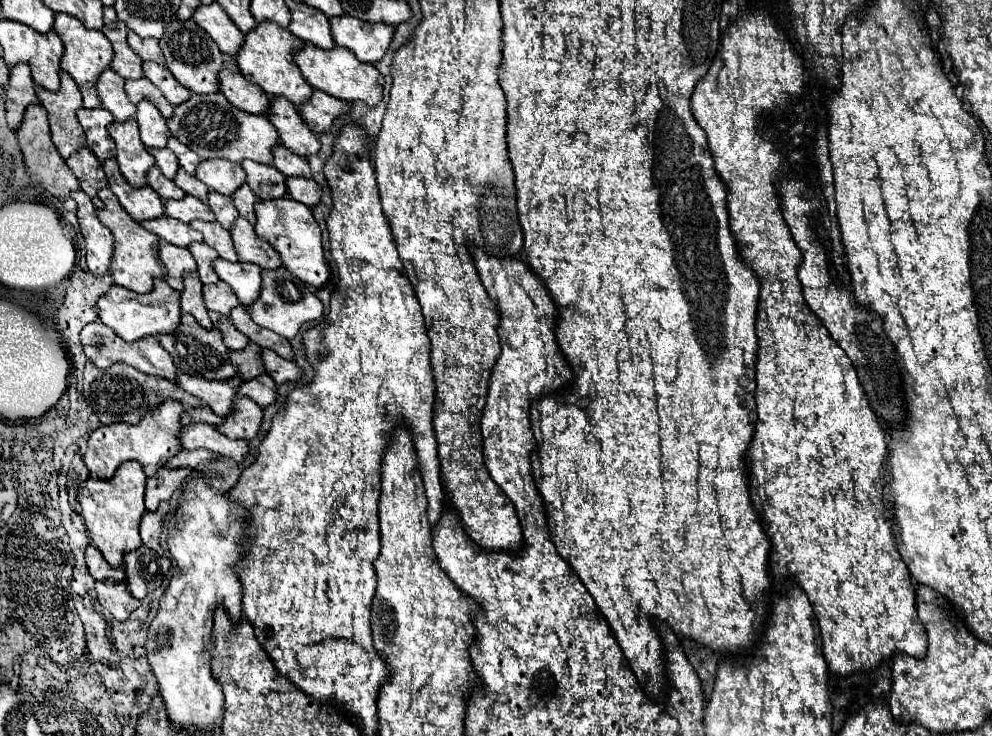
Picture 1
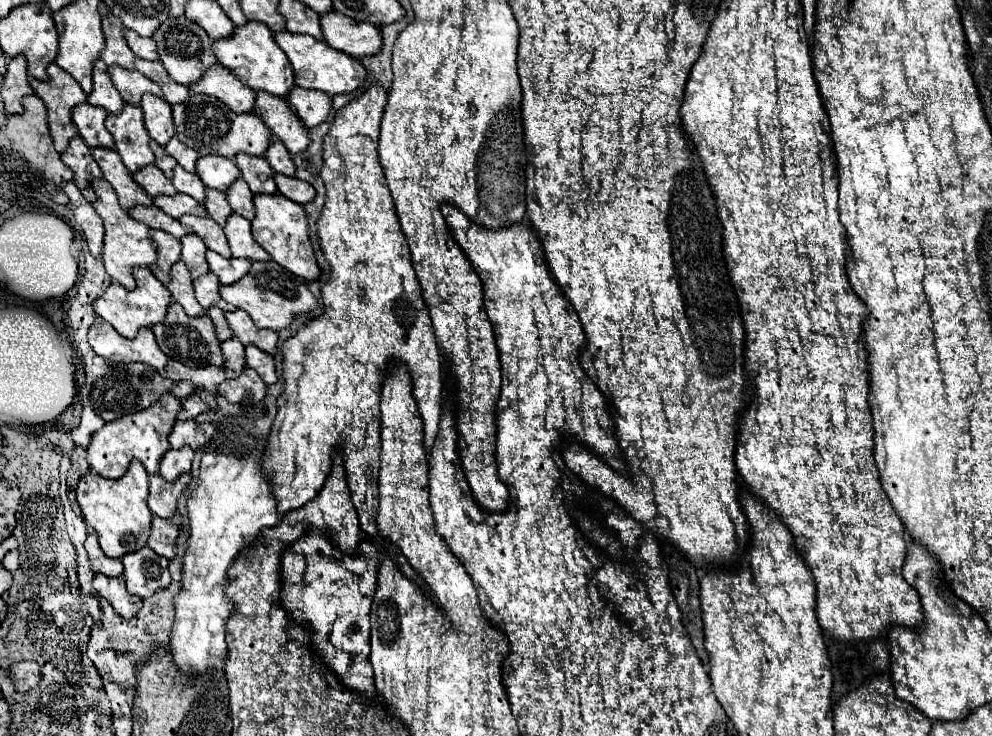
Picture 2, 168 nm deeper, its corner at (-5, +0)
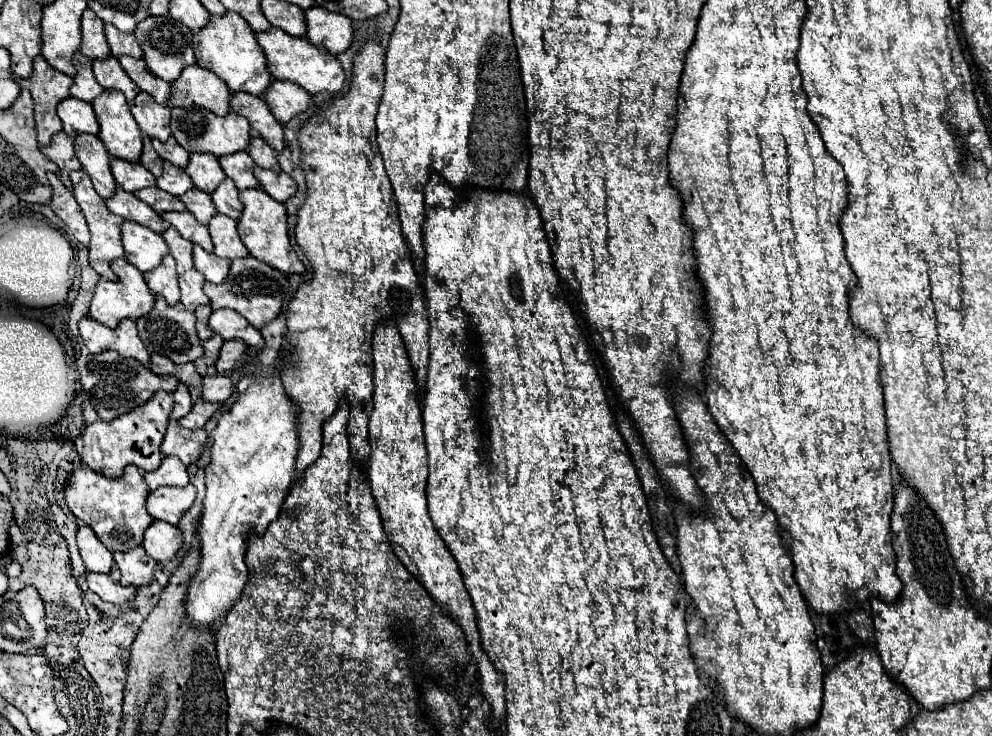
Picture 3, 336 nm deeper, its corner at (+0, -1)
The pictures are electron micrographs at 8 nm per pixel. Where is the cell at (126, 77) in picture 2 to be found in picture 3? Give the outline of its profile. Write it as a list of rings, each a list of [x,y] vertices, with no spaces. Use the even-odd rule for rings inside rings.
[[[114,56],[106,60],[94,60],[92,70],[100,86],[104,86],[106,90],[120,90],[128,98],[128,102],[132,102],[134,96],[140,92],[140,88],[126,76],[124,68]]]

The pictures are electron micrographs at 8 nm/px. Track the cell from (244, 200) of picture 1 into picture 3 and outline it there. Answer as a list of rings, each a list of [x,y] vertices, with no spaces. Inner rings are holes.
[[[226,178],[226,180],[216,188],[216,192],[212,194],[212,200],[214,200],[216,210],[218,210],[220,214],[226,214],[226,216],[230,216],[230,218],[234,218],[234,220],[240,218],[240,214],[242,214],[242,202],[238,200],[238,188],[236,188],[234,180]]]

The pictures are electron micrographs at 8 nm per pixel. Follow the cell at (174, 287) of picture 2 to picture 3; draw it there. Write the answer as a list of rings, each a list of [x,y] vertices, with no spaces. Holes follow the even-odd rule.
[[[168,254],[154,272],[144,274],[150,290],[154,294],[162,294],[170,306],[180,302],[180,288],[178,288],[178,274],[176,274],[176,262]]]

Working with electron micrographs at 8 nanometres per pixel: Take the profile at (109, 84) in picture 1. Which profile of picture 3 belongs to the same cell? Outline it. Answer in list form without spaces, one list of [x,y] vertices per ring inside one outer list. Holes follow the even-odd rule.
[[[76,52],[74,54],[74,66],[76,66],[76,76],[74,76],[74,84],[70,88],[70,94],[78,100],[92,102],[94,98],[98,98],[104,92],[104,88],[94,78],[92,60],[88,56],[82,56],[80,52]]]

